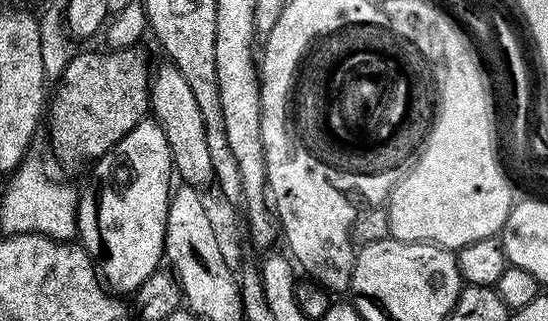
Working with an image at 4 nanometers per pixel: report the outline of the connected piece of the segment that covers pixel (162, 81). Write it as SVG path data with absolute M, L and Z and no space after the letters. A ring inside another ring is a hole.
M173 64L157 67L150 84L150 109L153 117L164 128L172 152L177 177L187 186L203 188L215 181L212 155L208 152L208 140L204 140L204 116L200 116L200 104L188 88L188 80Z

